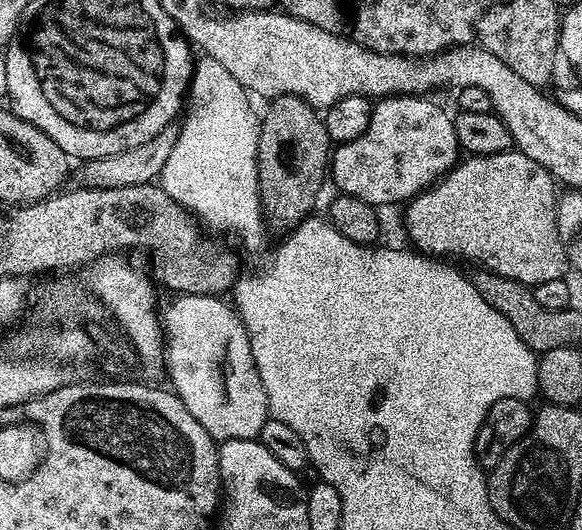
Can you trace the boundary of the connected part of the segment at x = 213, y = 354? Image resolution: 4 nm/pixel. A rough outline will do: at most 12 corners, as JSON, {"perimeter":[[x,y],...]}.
{"perimeter":[[230,301],[161,310],[170,389],[216,443],[258,439],[267,397]]}

